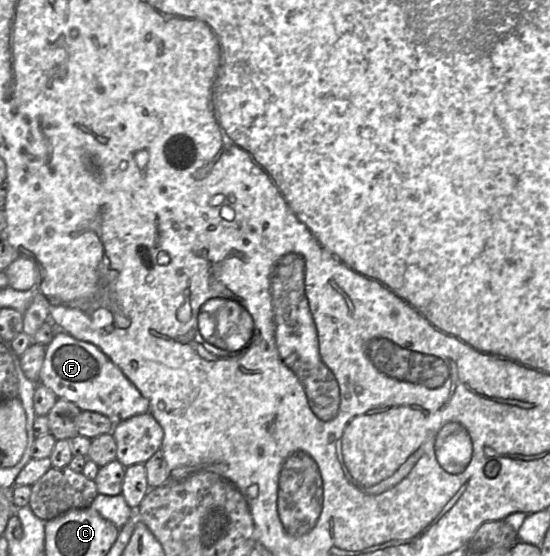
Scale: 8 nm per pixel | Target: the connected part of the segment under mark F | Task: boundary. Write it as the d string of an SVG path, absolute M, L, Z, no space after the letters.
M64 331L57 332L46 346L39 383L52 390L58 398L74 403L82 411L101 413L114 424L149 412L148 399L100 348Z

